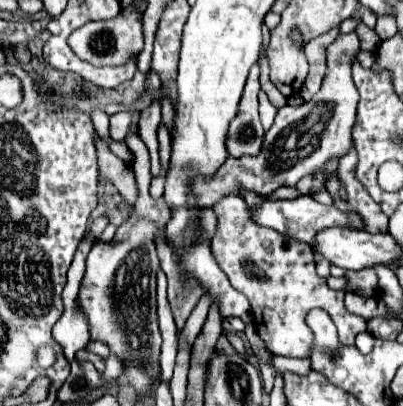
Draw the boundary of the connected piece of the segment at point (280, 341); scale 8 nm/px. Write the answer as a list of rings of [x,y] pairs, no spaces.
[[[227,195],[213,205],[213,211],[217,215],[217,233],[211,241],[213,255],[227,273],[231,285],[249,299],[253,325],[271,353],[309,357],[313,351],[313,331],[305,323],[305,317],[315,307],[325,309],[331,315],[343,345],[355,345],[355,337],[365,331],[367,321],[349,313],[343,305],[345,293],[333,291],[327,285],[327,279],[317,275],[313,249],[307,243],[283,237],[269,227],[255,225],[241,195]]]

